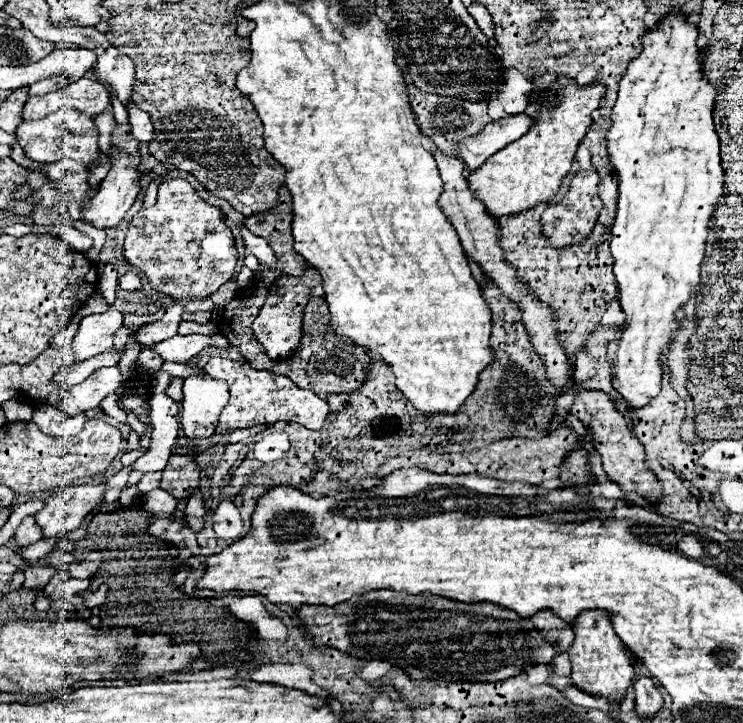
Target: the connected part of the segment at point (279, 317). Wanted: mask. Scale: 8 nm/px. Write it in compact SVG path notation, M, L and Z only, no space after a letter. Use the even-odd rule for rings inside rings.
M306 267L304 271L306 275L302 277L278 277L270 289L268 289L268 297L258 313L258 317L252 323L252 331L256 335L256 339L264 345L266 355L270 359L282 361L294 355L296 347L300 347L302 341L302 319L304 319L304 307L310 299L310 287L316 285L316 269L314 267Z

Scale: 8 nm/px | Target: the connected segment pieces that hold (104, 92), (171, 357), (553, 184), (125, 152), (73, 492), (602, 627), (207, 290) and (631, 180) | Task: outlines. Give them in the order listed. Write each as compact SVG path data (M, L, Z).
M84 77L84 79L78 79L76 83L70 83L48 95L42 95L38 99L28 99L24 105L22 119L36 121L36 119L42 119L44 115L56 113L62 107L74 109L92 119L94 115L108 111L110 105L112 105L112 101L110 101L108 87L96 79Z
M216 333L212 337L208 337L208 335L176 335L176 337L170 337L166 341L152 345L150 349L168 363L188 363L194 355L198 355L208 345L224 349L224 347L228 347L228 341L220 333Z
M566 77L536 81L532 101L526 109L526 113L536 119L534 127L518 141L488 157L482 167L468 175L470 191L486 205L486 211L492 217L514 217L538 203L550 203L558 193L572 167L574 153L592 123L592 111L600 105L602 95L606 93L606 87L600 83L578 85L568 81L570 79Z
M118 127L114 131L114 145L118 147L118 151L110 157L114 159L112 163L112 169L108 171L108 175L104 177L104 181L100 183L100 189L98 193L88 201L88 205L82 209L82 219L92 225L92 227L98 227L98 229L108 229L108 227L118 227L118 223L124 219L126 211L134 205L136 201L136 195L140 191L138 187L138 163L140 163L140 153L138 153L138 145L140 141L136 139L128 139L126 135L130 133L130 127Z
M98 481L68 485L50 495L44 509L34 515L36 525L42 529L42 539L60 537L80 527L84 517L102 503L102 495L104 487Z
M582 611L574 621L574 643L568 649L572 661L572 683L588 693L612 697L612 701L622 701L626 689L632 685L634 669L630 661L630 653L620 639L616 639L616 631L610 623L610 613L600 611Z
M176 177L160 185L154 207L142 209L130 221L124 257L148 277L158 293L172 299L206 299L234 277L238 249L222 209L206 203L186 179Z
M670 13L666 15L658 27L654 31L648 31L644 37L642 37L642 53L630 61L624 77L620 79L620 89L618 89L618 99L612 107L612 127L606 135L608 139L608 155L610 155L610 167L616 175L616 181L618 181L618 191L620 191L620 197L618 197L618 211L616 211L616 219L614 219L614 225L612 225L612 241L610 241L610 251L612 251L612 257L614 257L614 275L616 275L616 281L618 281L618 289L620 289L620 307L626 315L626 321L624 325L620 327L620 339L614 339L608 343L608 363L612 367L612 387L624 397L624 401L632 407L632 409L640 409L644 407L646 403L650 403L658 393L660 393L660 387L662 387L662 361L660 357L664 355L664 351L668 349L670 341L674 339L674 333L680 329L680 321L676 319L676 311L682 309L686 305L686 301L690 299L690 295L696 291L698 283L700 283L700 265L704 261L704 247L706 247L706 239L708 239L708 233L710 233L710 219L712 219L712 213L716 211L716 205L718 205L718 199L722 197L724 193L724 171L722 171L722 165L720 165L720 141L718 141L718 135L714 131L714 123L712 123L712 107L716 103L716 89L704 79L702 75L702 67L698 63L698 47L696 47L696 39L698 39L698 31L696 31L696 25L690 25L686 23L686 15L682 13Z

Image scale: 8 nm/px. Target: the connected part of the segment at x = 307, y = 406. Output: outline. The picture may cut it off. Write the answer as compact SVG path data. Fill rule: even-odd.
M212 357L204 371L212 379L222 379L230 387L230 401L220 413L220 421L216 427L216 433L232 431L238 427L252 427L258 423L276 423L276 421L294 421L308 429L322 429L326 415L328 415L328 403L320 395L300 389L294 385L288 377L274 375L270 371L256 371L250 367L248 361L234 361L234 359L222 359Z

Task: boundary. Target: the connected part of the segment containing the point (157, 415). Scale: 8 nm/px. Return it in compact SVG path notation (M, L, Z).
M158 371L154 373L154 381L152 381L152 389L150 389L150 413L152 413L152 439L150 439L150 447L148 451L144 453L144 457L140 457L136 463L128 467L124 467L117 474L108 478L105 485L105 489L110 489L114 487L124 488L129 472L133 469L138 471L162 471L168 463L168 457L172 455L172 447L176 443L176 435L178 435L178 405L174 403L174 399L170 399L166 395L166 389L172 381L172 375L166 373L166 371Z

